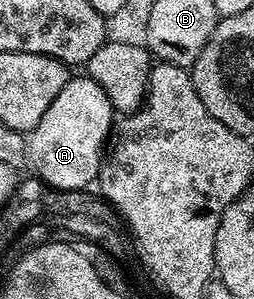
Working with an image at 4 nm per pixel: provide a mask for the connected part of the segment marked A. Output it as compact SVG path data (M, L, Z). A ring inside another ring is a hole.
M87 75L74 76L65 84L63 91L55 95L55 103L51 103L47 111L43 111L43 119L39 119L37 126L28 134L27 157L31 162L31 169L33 165L32 172L54 189L85 189L92 186L89 184L92 181L94 184L101 172L103 154L114 124L115 110L103 87L99 87L99 83L95 83Z

